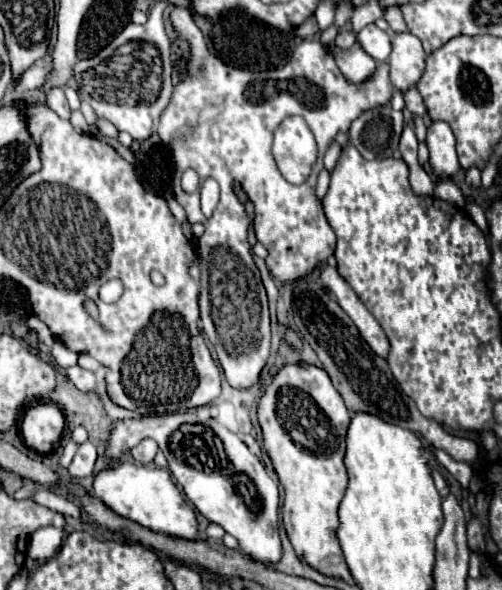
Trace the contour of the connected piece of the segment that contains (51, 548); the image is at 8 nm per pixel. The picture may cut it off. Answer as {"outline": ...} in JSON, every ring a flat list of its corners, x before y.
{"outline":[[40,528,40,530,36,530,28,540,28,556,38,560,38,562,52,558,60,550,64,536,66,536,66,532,62,528]]}

